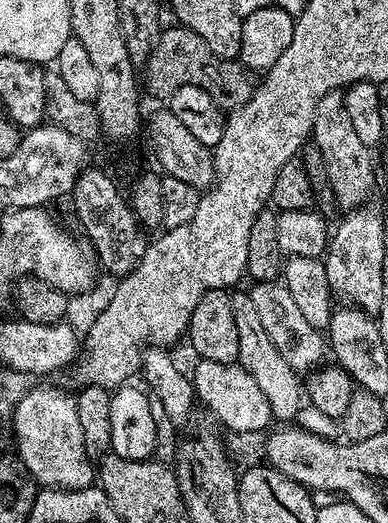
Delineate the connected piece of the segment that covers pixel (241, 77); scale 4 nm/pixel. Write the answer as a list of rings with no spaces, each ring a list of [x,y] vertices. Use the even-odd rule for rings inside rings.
[[[175,24],[172,30],[164,29],[155,39],[145,69],[147,71],[144,74],[142,71],[141,78],[145,83],[146,93],[148,90],[153,97],[163,100],[170,99],[171,94],[177,92],[177,88],[196,86],[209,92],[220,110],[230,112],[244,106],[251,99],[253,91],[252,75],[238,61],[213,56],[209,44],[205,44],[205,40],[197,36],[197,32],[182,24]]]

